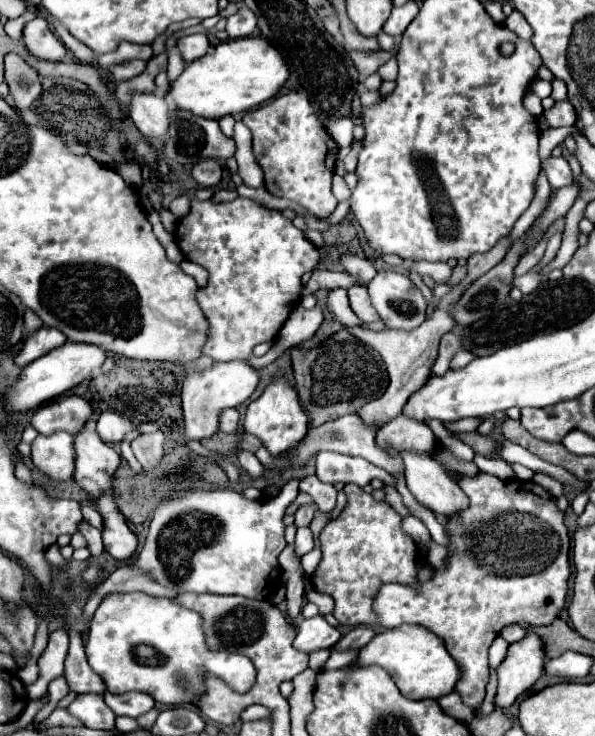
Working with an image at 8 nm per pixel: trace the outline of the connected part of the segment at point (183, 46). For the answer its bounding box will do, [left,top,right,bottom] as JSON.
[177,34,209,62]

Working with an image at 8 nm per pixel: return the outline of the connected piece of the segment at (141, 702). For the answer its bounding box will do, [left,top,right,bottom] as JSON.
[105,692,155,718]

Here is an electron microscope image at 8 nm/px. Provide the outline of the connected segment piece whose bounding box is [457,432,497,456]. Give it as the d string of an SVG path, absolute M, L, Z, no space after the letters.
M471 432L471 434L457 434L459 440L463 440L465 444L469 444L477 454L481 456L491 456L495 450L497 450L497 444L487 438L487 436L481 436L477 432Z

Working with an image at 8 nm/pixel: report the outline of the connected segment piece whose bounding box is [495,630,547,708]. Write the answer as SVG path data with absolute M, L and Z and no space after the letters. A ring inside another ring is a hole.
M529 630L525 638L509 644L507 658L497 670L499 688L495 706L509 708L525 690L529 690L545 674L545 650L541 638Z

